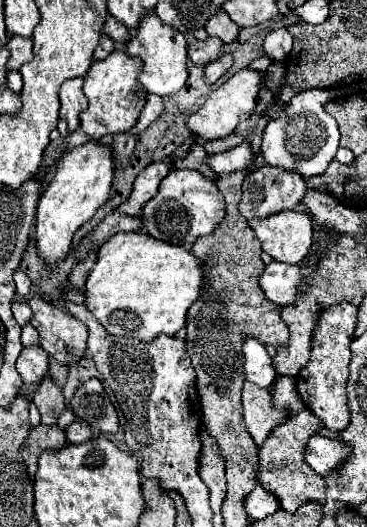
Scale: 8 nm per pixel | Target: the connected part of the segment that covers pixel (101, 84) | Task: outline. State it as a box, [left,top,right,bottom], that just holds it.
[79,48,147,140]

